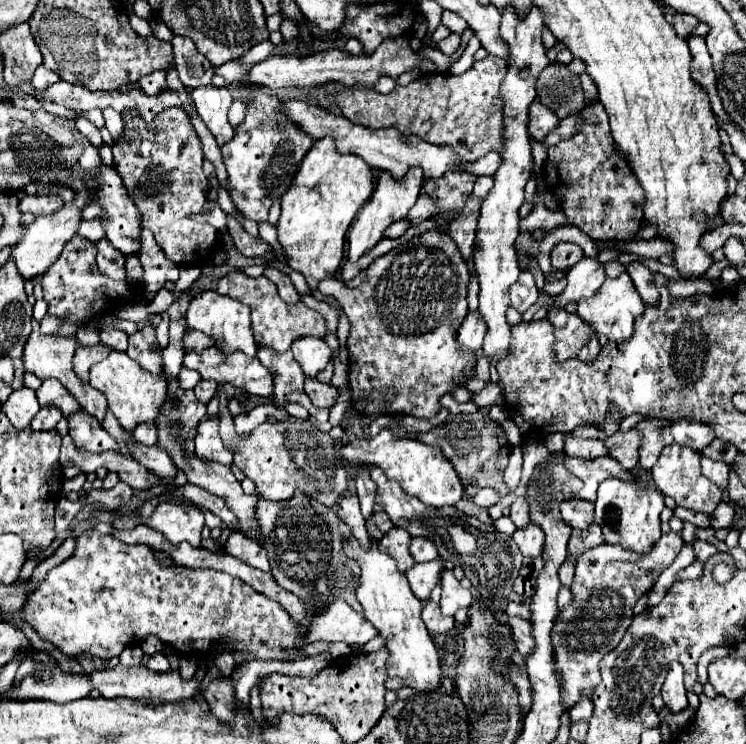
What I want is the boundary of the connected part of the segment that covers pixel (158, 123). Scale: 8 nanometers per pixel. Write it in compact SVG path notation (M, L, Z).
M171 107L147 123L137 111L123 111L123 121L125 131L113 145L113 165L141 213L141 227L155 235L165 255L177 265L209 265L219 233L217 229L203 229L195 219L207 203L209 183L203 175L201 141L187 113Z

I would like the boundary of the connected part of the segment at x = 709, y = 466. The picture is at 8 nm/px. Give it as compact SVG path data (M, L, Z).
M701 455L701 469L703 469L705 477L709 477L711 481L715 481L717 485L721 485L725 489L725 481L729 477L729 465L725 461L713 461L713 459Z

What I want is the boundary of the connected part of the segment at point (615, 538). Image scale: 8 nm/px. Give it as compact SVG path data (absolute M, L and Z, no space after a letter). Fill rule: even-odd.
M635 477L633 481L605 479L597 491L595 521L601 525L607 543L619 543L625 549L633 549L637 553L647 553L661 537L659 515L661 515L663 507L665 507L665 503L663 503L661 491L653 485L647 485L639 477Z

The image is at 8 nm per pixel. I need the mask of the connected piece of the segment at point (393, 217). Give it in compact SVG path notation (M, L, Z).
M409 169L409 173L403 177L403 181L393 181L393 177L389 177L389 173L379 173L377 187L375 187L373 195L361 207L361 211L357 213L355 221L349 227L349 235L347 235L347 259L351 263L357 263L369 249L373 249L383 239L383 233L385 233L385 229L391 223L407 217L409 209L417 201L421 185L423 185L421 169Z

